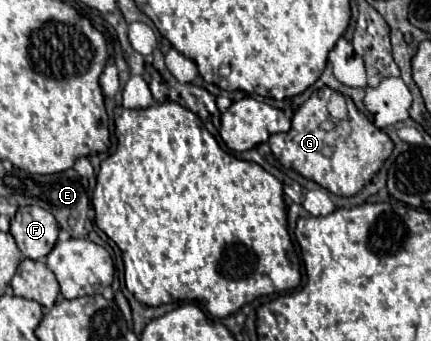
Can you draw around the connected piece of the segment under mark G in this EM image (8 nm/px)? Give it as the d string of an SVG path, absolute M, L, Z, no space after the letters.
M318 89L312 93L312 97L294 113L292 117L292 129L288 133L272 135L268 139L270 149L274 157L288 169L294 169L306 179L316 181L324 189L332 191L340 197L352 197L358 193L366 181L372 179L372 175L378 173L382 163L390 157L394 143L392 139L372 125L350 99L346 99L348 105L348 119L334 119L330 117L326 105L328 105L330 89Z

